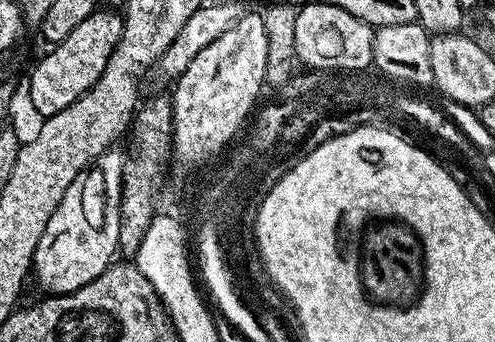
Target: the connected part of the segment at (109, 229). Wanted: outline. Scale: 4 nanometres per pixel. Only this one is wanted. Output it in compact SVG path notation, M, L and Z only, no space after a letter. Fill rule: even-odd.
M116 151L102 153L80 172L78 178L70 182L66 194L62 194L58 210L50 214L50 222L46 222L42 238L38 238L32 259L34 280L36 276L37 282L45 288L45 293L63 294L78 290L98 278L98 274L102 274L113 263L119 249L122 168L125 158L123 151Z

